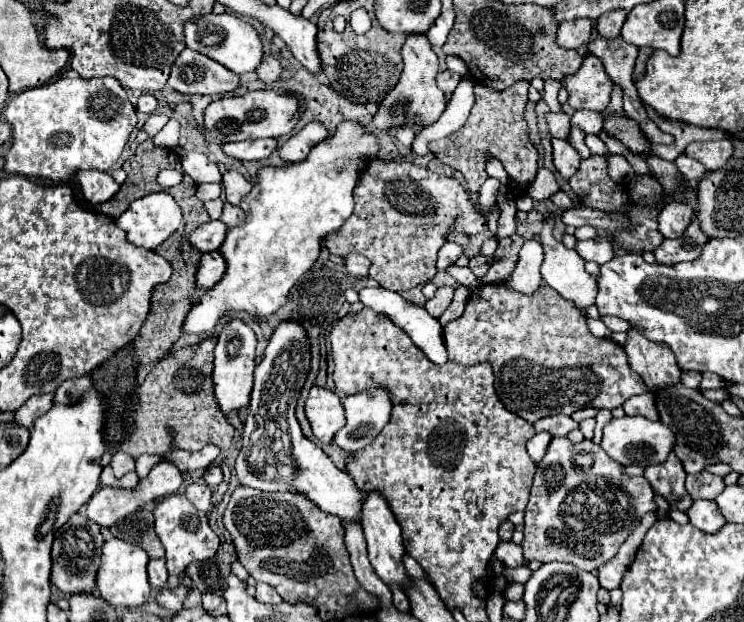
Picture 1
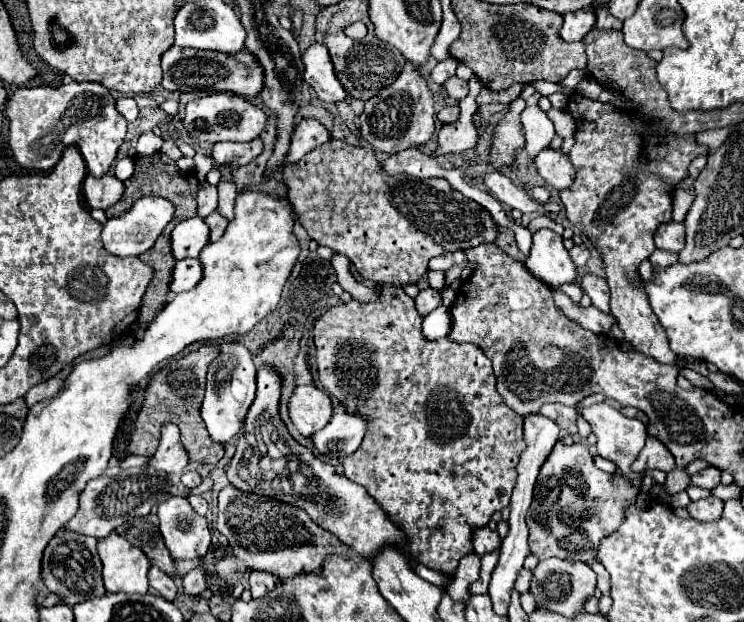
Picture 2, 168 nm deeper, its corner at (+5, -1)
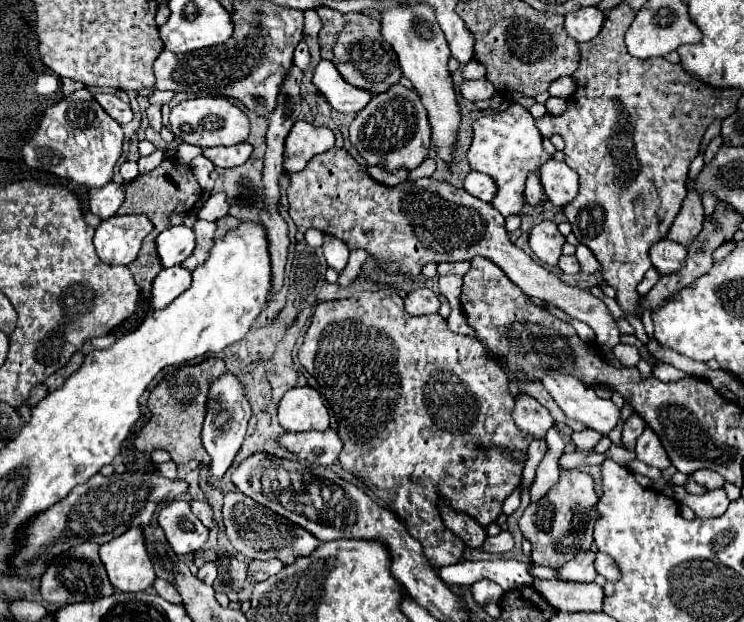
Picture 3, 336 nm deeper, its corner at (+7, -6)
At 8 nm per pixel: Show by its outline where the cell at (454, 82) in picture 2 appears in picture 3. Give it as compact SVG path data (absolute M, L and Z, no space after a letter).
M469 80L469 82L463 82L459 86L459 92L465 100L471 100L471 102L477 102L477 100L487 100L487 98L493 98L495 96L495 88L489 86L489 82L483 80Z

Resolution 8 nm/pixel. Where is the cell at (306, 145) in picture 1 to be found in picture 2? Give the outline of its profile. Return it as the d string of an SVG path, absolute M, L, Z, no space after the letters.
M301 119L301 123L295 127L293 135L291 135L291 145L289 145L289 153L287 153L287 161L289 163L297 163L301 161L309 151L313 151L315 147L327 143L329 131L315 119Z

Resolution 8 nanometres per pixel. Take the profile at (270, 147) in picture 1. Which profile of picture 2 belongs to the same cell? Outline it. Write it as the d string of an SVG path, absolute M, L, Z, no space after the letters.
M257 137L249 143L215 143L211 157L217 165L241 167L251 163L261 151L263 151L263 141Z

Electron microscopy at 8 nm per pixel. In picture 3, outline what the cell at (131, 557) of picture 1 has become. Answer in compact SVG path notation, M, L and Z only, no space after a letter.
M131 528L99 548L109 582L119 592L143 592L155 580L141 528Z

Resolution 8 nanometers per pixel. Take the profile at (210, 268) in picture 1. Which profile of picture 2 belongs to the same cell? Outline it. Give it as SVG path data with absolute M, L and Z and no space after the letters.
M199 259L197 261L175 261L173 271L171 271L171 283L169 283L169 291L173 293L183 293L193 289L203 277L203 269Z

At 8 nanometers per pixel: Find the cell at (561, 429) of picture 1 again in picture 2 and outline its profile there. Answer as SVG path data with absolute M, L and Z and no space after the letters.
M543 405L541 415L549 415L549 419L553 419L563 433L575 435L577 433L577 409L575 407L565 407L565 405Z

